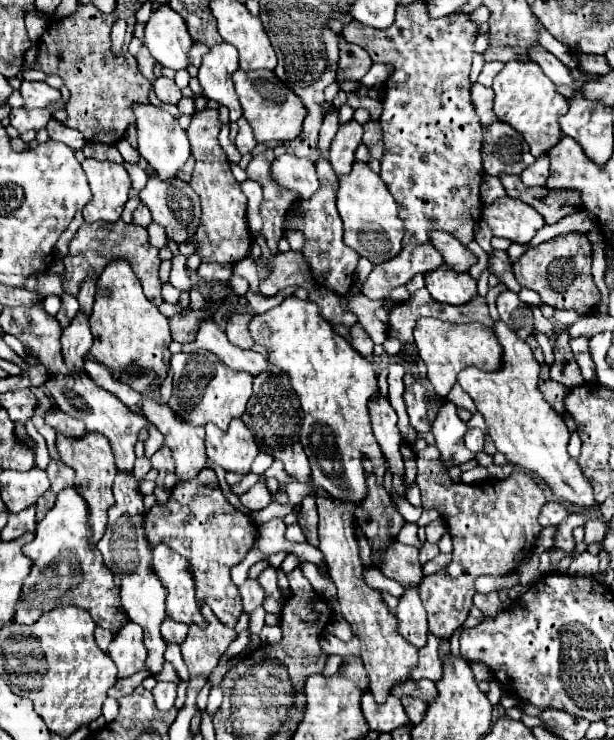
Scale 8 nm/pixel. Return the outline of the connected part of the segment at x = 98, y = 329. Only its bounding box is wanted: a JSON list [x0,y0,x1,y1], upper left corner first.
[89,260,169,384]

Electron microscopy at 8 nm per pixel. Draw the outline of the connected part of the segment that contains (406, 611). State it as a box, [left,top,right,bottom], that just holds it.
[395,586,427,648]

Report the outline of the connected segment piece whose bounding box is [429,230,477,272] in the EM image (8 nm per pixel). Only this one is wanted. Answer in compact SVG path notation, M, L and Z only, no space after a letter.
M431 232L431 244L441 252L443 260L457 272L467 272L473 264L477 264L477 256L463 246L461 242L457 242L453 236L449 236L447 232Z

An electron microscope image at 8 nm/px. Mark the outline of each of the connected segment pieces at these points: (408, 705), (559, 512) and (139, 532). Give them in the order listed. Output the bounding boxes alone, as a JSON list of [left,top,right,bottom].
[[401,696,427,724],[539,502,569,526],[97,472,165,674]]

